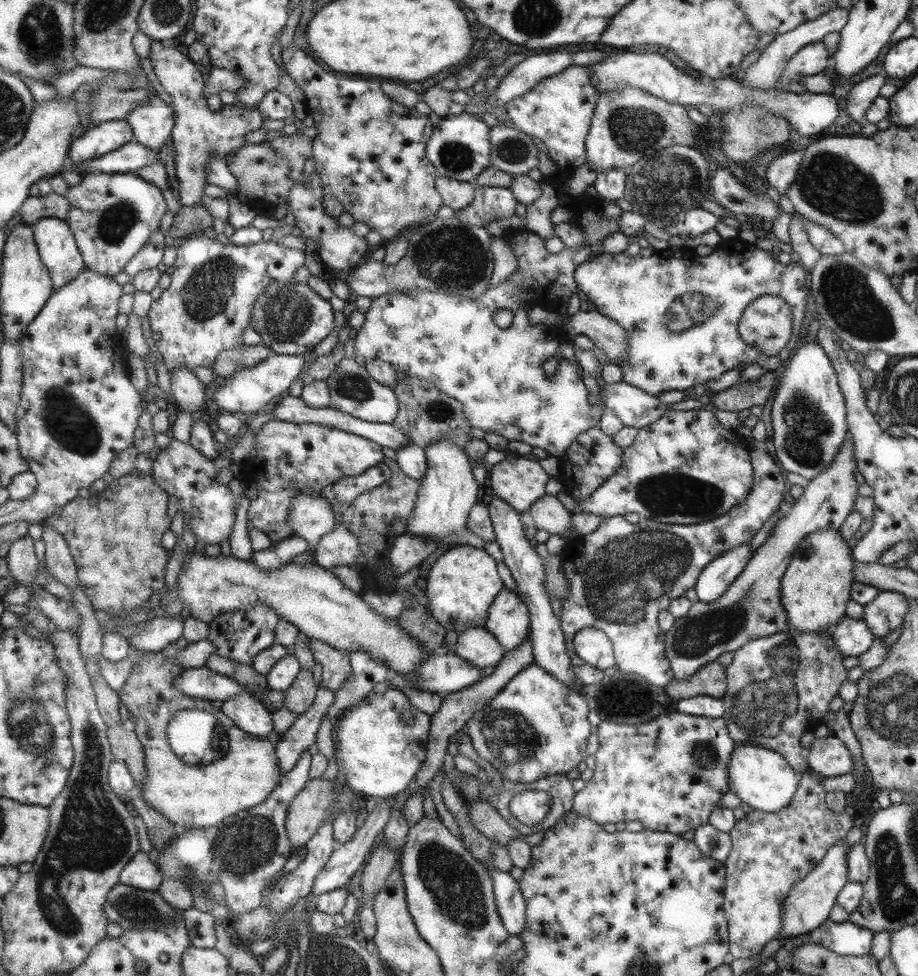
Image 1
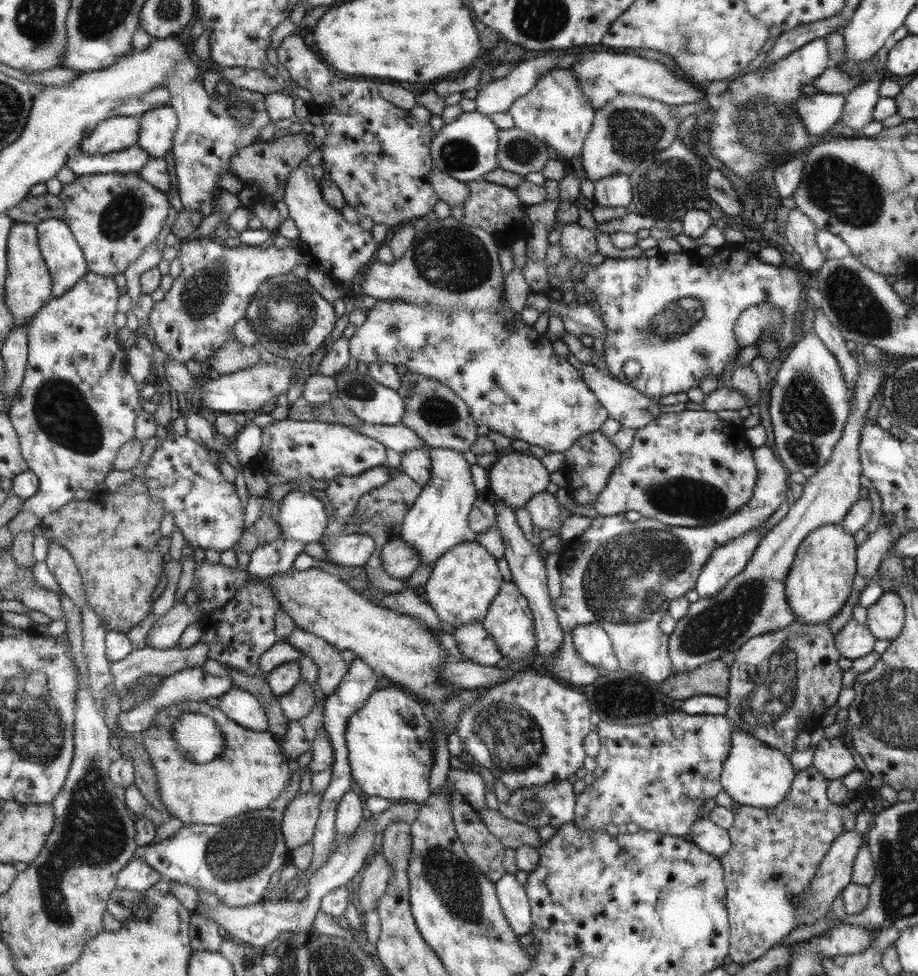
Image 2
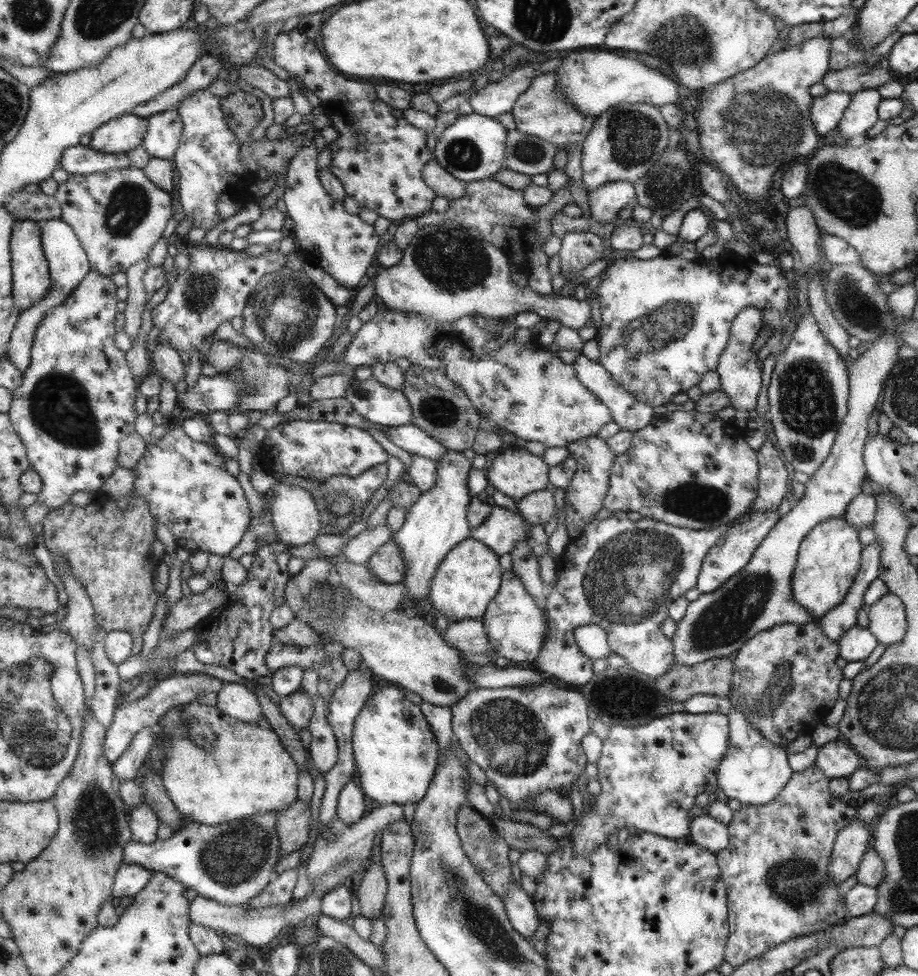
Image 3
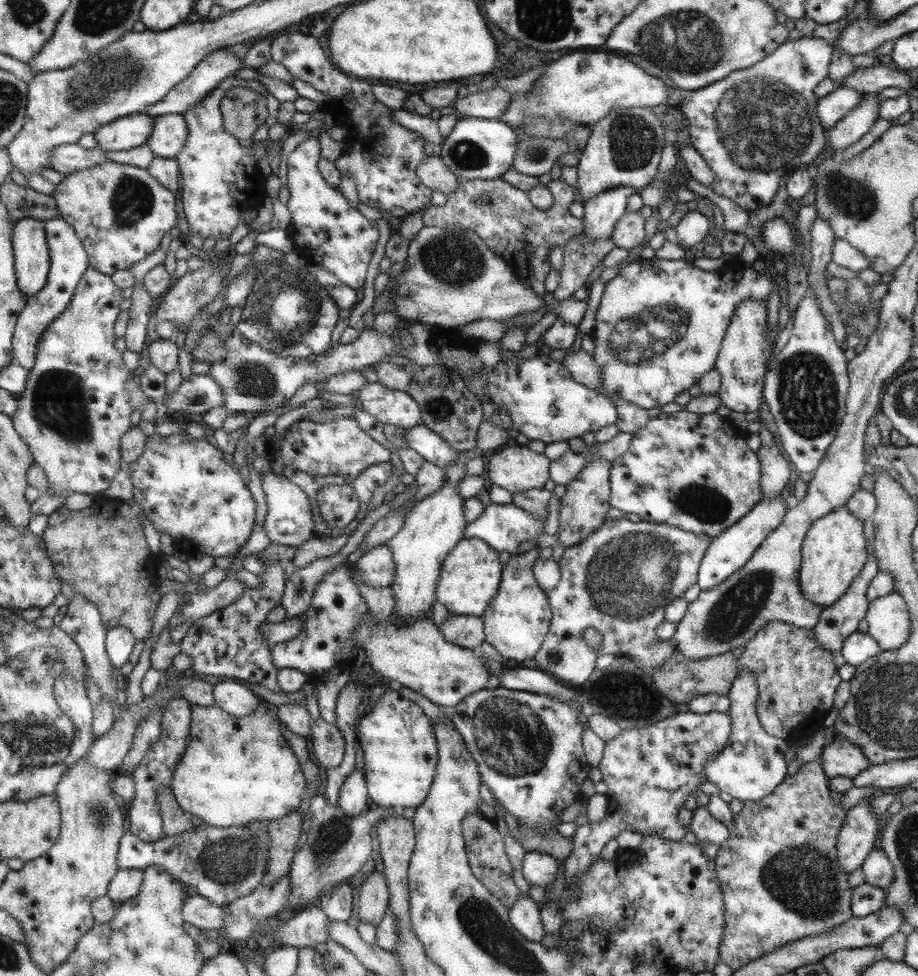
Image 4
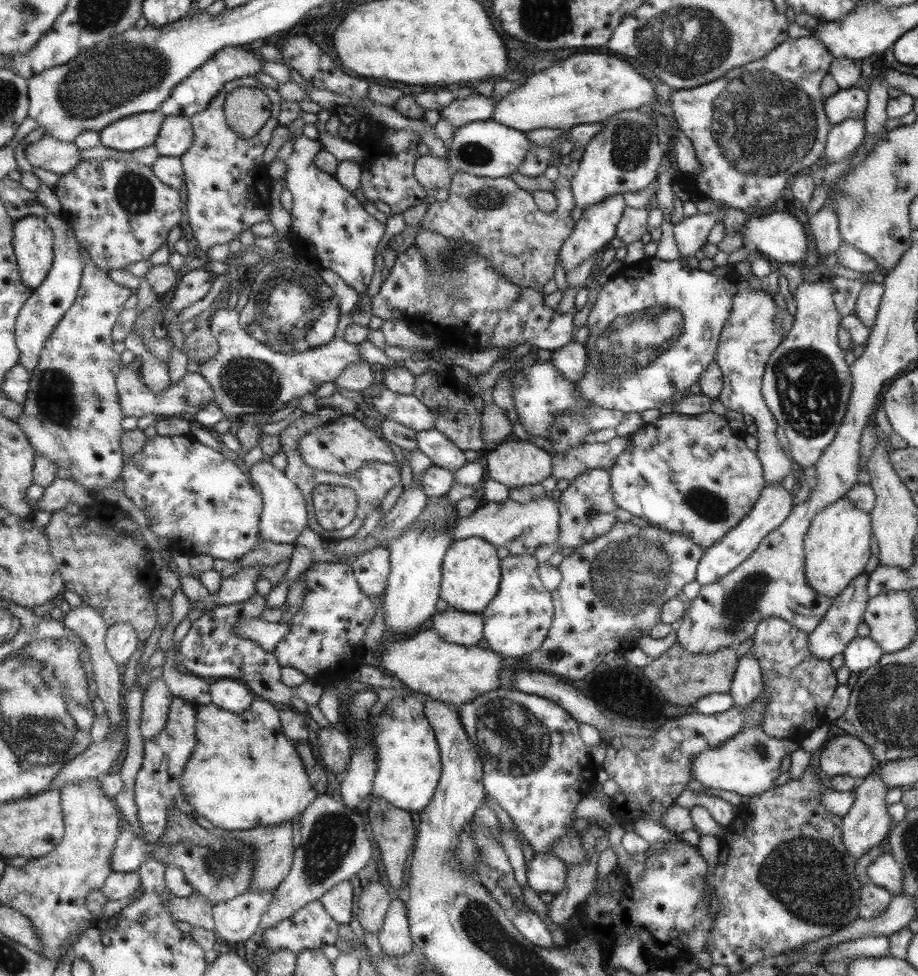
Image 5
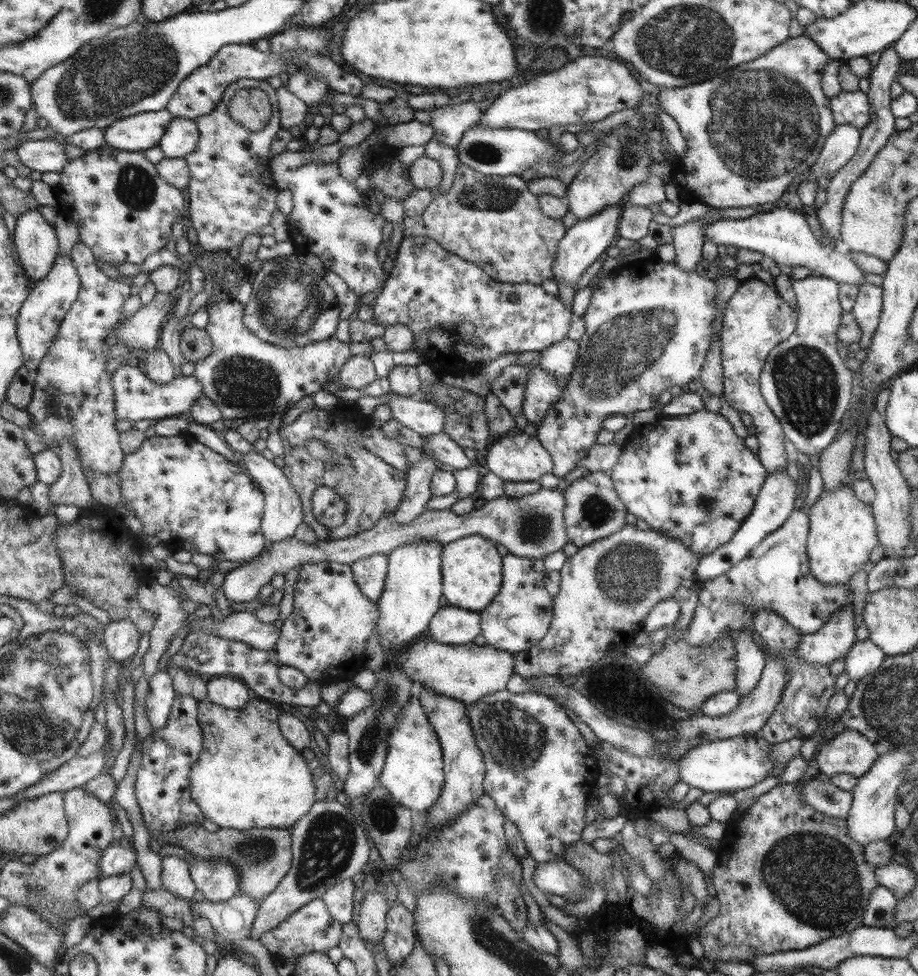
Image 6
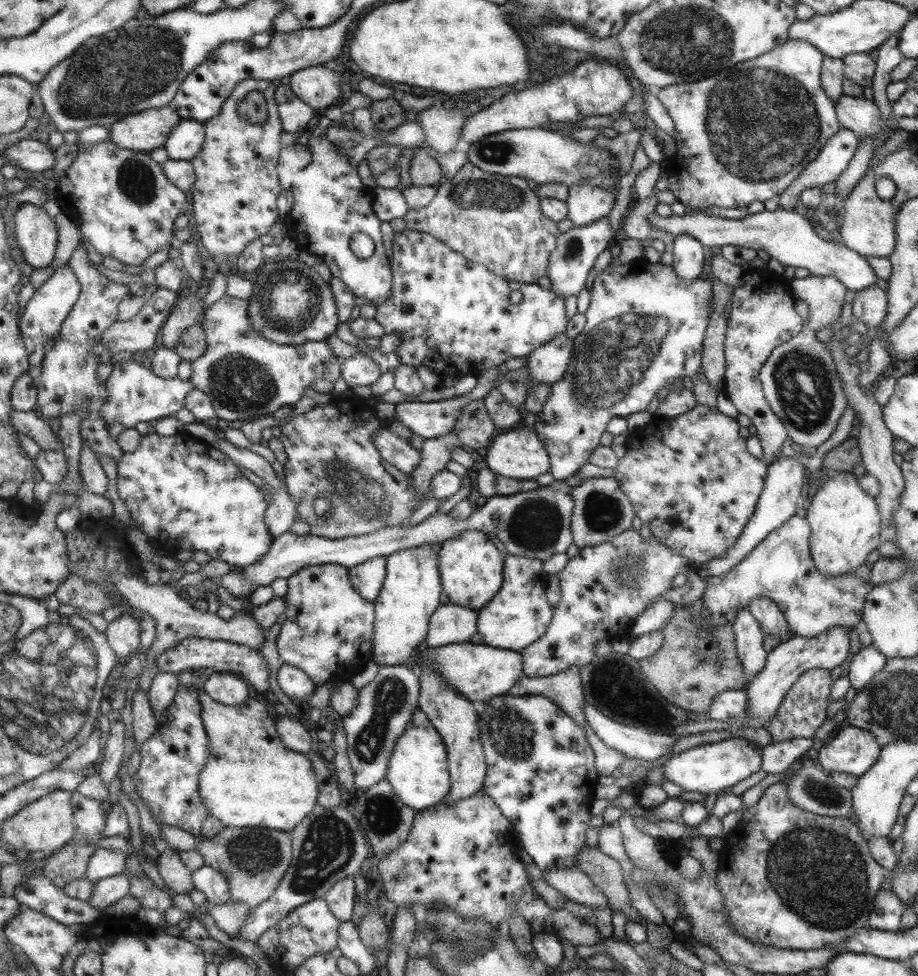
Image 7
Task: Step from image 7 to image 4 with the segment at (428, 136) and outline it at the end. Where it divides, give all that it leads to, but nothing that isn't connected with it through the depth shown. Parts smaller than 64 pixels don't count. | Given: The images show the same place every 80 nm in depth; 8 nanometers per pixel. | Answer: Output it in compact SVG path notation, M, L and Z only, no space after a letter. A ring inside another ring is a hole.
M500 87L468 93L463 99L454 102L453 113L457 119L483 118L485 120L500 120L503 111L511 103L515 93Z

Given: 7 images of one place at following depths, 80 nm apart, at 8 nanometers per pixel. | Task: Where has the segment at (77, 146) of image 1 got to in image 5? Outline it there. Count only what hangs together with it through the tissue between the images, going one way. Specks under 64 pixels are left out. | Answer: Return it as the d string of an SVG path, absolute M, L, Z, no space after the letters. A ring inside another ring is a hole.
M159 110L116 121L102 131L102 144L108 150L122 152L133 152L152 146L163 130L165 119L165 114Z

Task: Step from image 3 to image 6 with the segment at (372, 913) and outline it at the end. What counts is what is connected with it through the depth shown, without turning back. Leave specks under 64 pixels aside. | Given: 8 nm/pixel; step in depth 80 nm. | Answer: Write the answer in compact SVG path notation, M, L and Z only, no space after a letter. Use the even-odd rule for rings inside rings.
M373 889L365 892L357 914L360 938L377 943L385 932L385 915L389 905L382 894Z

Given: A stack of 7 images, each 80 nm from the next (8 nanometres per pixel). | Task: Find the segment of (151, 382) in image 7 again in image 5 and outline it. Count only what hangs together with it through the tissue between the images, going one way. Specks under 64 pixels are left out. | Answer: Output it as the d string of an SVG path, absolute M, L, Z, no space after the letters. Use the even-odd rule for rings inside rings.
M124 367L119 373L118 392L125 416L137 416L139 418L145 414L154 414L156 418L179 416L179 414L192 417L216 400L213 386L209 384L207 377L203 376L201 372L187 373L179 384L171 386L163 393L155 394L142 380L141 372Z

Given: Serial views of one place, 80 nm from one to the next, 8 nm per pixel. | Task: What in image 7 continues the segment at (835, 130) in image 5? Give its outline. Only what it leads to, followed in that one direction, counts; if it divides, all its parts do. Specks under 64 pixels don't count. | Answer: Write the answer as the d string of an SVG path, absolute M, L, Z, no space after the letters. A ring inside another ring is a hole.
M844 129L833 135L818 153L818 157L806 167L806 171L785 188L785 191L777 195L778 206L785 210L794 209L798 194L805 188L813 188L813 186L822 188L825 184L837 180L841 172L847 168L857 148L858 138L853 132Z

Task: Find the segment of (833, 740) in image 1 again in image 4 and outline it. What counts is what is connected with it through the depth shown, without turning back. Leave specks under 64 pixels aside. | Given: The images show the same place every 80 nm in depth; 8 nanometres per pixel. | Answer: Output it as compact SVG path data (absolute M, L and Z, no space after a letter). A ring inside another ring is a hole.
M836 737L822 748L818 761L828 778L835 776L853 778L870 765L857 745L840 737Z

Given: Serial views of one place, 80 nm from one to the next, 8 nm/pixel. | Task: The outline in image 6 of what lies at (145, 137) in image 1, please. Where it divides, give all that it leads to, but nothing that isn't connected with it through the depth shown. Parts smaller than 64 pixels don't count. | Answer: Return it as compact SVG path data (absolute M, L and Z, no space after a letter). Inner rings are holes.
M175 118L165 132L160 148L166 158L186 159L197 150L199 140L201 140L201 131L196 121Z

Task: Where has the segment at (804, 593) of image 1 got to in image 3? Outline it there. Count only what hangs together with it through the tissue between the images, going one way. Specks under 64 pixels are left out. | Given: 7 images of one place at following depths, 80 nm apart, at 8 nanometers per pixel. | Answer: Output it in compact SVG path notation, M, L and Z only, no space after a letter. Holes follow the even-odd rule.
M844 515L819 523L802 540L791 579L792 590L795 602L807 609L815 621L838 607L850 591L860 567L863 544L864 532L847 524Z

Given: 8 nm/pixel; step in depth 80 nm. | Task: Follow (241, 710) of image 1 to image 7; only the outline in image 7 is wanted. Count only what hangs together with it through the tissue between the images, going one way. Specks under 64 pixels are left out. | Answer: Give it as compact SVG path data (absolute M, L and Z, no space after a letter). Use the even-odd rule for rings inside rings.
M213 673L207 675L204 681L204 691L217 702L239 706L246 702L249 692L247 684L239 675L231 673Z

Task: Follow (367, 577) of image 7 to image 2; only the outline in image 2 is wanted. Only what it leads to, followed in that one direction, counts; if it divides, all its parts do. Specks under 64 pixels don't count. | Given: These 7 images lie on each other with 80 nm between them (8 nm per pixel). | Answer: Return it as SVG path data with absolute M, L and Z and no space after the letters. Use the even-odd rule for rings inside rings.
M391 536L380 552L381 566L392 579L405 580L420 566L416 550L399 536Z

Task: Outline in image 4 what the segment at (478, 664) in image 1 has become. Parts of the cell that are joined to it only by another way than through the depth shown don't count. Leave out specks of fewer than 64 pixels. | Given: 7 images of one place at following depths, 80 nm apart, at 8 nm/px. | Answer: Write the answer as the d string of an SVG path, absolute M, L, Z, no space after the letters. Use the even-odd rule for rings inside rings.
M448 615L438 629L450 644L458 645L469 651L476 651L484 642L481 617Z

